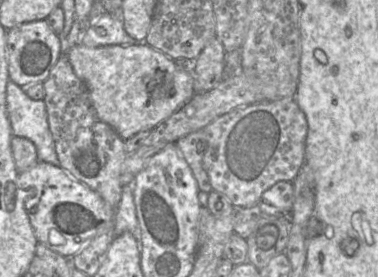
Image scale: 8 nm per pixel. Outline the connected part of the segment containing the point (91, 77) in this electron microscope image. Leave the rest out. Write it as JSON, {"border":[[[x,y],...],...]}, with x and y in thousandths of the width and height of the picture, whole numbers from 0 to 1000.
{"border":[[[384,152],[349,162],[230,170],[212,155],[177,188],[201,274],[233,318],[259,426],[336,505],[365,477],[405,469],[516,343],[516,278],[431,188]]]}

